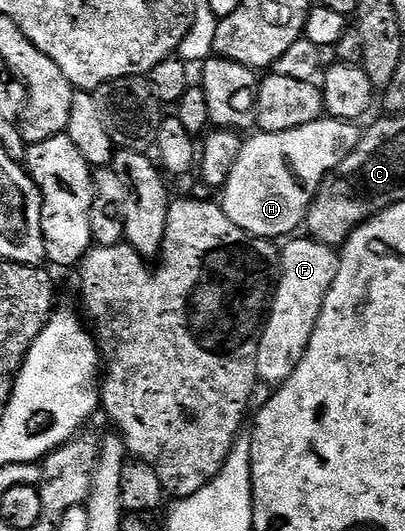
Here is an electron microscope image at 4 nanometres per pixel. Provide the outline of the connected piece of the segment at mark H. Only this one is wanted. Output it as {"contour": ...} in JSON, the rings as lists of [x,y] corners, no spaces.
{"contour":[[[321,116],[317,122],[302,124],[302,128],[269,134],[253,133],[253,138],[245,141],[242,152],[238,152],[234,172],[230,172],[230,180],[226,180],[222,187],[226,216],[230,216],[238,228],[256,238],[284,240],[295,235],[303,227],[308,205],[326,175],[336,170],[360,143],[362,130],[358,127],[350,122]]]}

